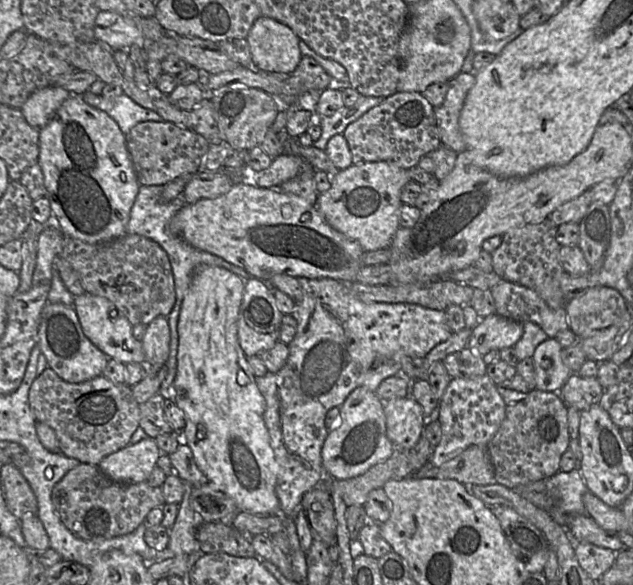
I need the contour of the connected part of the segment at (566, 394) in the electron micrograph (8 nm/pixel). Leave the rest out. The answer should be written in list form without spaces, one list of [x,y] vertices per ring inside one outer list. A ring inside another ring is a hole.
[[[571,373],[558,392],[567,407],[579,412],[599,404],[603,393],[597,377],[581,377],[577,373]]]

